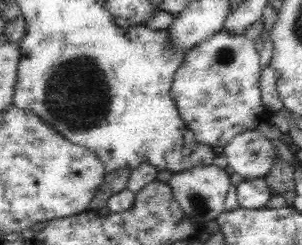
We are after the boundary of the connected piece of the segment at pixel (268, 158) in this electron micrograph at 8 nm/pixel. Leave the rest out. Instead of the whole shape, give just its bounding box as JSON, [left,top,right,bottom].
[223,130,279,179]

